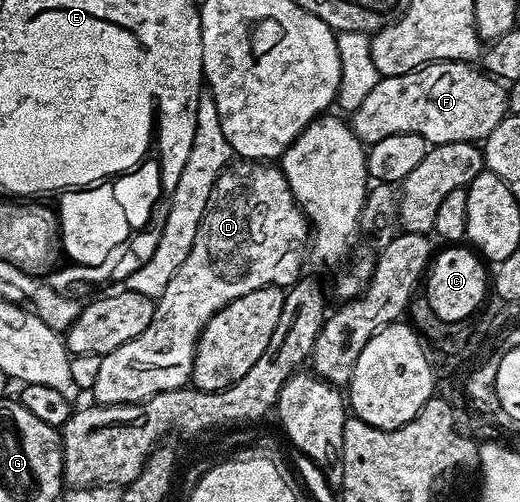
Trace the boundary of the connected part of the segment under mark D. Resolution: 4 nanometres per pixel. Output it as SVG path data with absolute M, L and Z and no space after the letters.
M233 160L227 169L220 172L218 179L214 183L214 191L210 191L210 200L206 202L206 211L202 211L202 223L198 223L198 235L194 235L194 247L190 247L190 255L186 255L182 267L178 267L178 271L174 271L174 279L170 279L170 283L166 283L166 291L162 291L162 295L156 301L154 319L150 319L150 327L146 327L146 331L142 331L142 335L122 343L122 347L118 347L114 351L101 356L100 366L98 367L98 379L94 379L94 387L90 390L90 397L93 397L91 400L98 405L134 404L137 401L150 399L151 396L158 395L159 392L185 388L189 384L192 375L192 360L196 354L196 341L200 337L200 332L206 327L208 320L222 307L226 307L226 303L230 303L250 291L261 289L267 285L278 285L281 287L295 285L302 277L300 268L304 265L306 246L309 241L310 222L294 199L294 195L286 183L284 173L280 170L279 164L266 161Z

